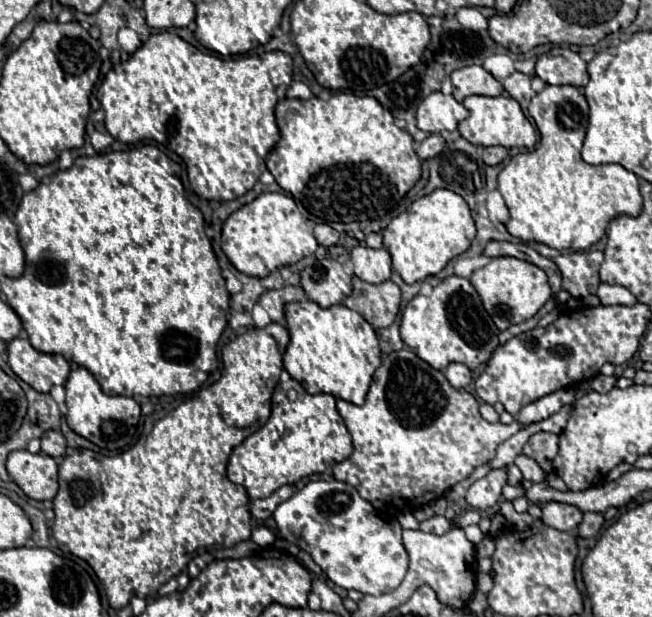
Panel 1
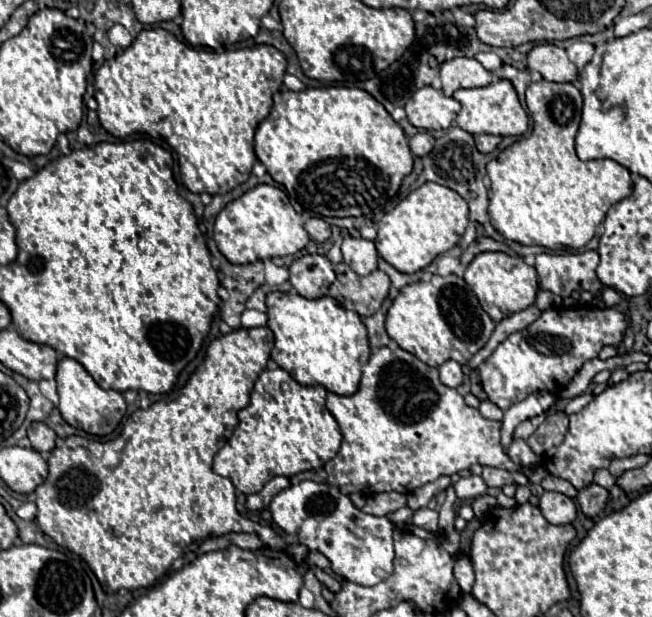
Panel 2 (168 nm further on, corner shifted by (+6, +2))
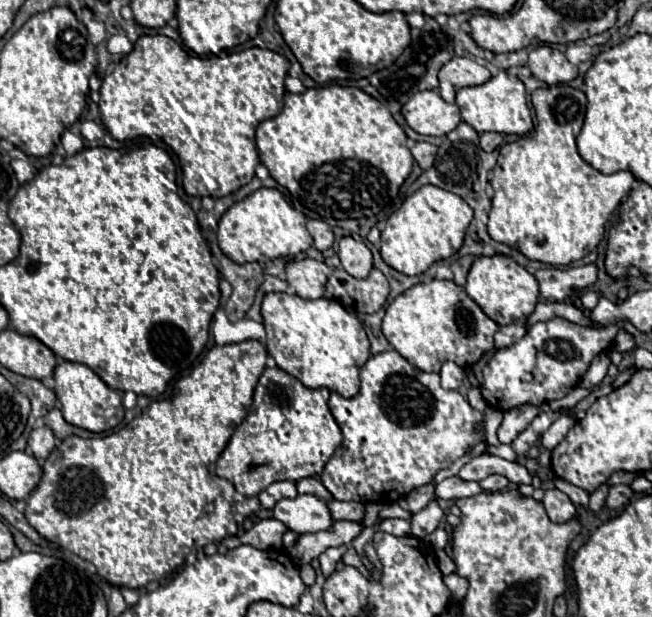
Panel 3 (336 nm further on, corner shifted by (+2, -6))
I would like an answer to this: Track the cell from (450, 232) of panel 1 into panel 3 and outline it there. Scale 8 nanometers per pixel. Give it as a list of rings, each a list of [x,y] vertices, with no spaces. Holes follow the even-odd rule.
[[[421,186],[417,192],[413,192],[399,210],[395,210],[385,224],[385,230],[381,232],[381,258],[395,270],[417,276],[423,274],[433,262],[453,256],[461,244],[465,230],[469,222],[473,220],[473,210],[461,196],[445,192],[437,186]]]

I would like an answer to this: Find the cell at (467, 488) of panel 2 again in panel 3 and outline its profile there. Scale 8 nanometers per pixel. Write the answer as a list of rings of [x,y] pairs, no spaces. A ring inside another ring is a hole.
[[[459,476],[445,478],[435,486],[435,496],[443,500],[467,498],[467,496],[475,496],[477,492],[481,492],[481,486],[477,482],[467,482],[467,480],[461,480]]]

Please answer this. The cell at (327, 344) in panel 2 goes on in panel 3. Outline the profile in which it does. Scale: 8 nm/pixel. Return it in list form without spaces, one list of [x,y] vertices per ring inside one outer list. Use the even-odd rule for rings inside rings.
[[[269,292],[263,298],[261,314],[263,314],[265,332],[267,332],[267,344],[265,344],[267,352],[273,356],[273,360],[277,362],[281,370],[301,380],[307,388],[329,388],[333,392],[339,392],[345,398],[355,396],[359,392],[359,370],[371,356],[369,340],[357,316],[347,312],[343,304],[339,304],[337,300],[327,300],[327,298],[303,300],[297,294]]]

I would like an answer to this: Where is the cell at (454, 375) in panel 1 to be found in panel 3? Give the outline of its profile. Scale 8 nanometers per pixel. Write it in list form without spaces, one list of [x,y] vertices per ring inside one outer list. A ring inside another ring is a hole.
[[[445,362],[441,366],[441,386],[449,388],[449,390],[457,390],[461,386],[461,382],[465,380],[465,372],[461,366],[453,364],[453,362]]]

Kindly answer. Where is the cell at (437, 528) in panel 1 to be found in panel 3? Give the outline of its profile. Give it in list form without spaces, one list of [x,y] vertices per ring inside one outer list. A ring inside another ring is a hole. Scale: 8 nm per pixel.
[[[435,500],[429,502],[423,510],[413,514],[413,518],[411,518],[411,536],[423,540],[427,534],[431,534],[439,526],[441,518],[443,518],[443,510],[439,508],[439,504]]]

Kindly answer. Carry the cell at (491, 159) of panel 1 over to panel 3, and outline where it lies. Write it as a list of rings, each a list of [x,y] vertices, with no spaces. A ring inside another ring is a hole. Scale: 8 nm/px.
[[[483,132],[481,134],[481,148],[485,152],[493,152],[495,148],[499,148],[503,142],[503,136],[499,132]]]

